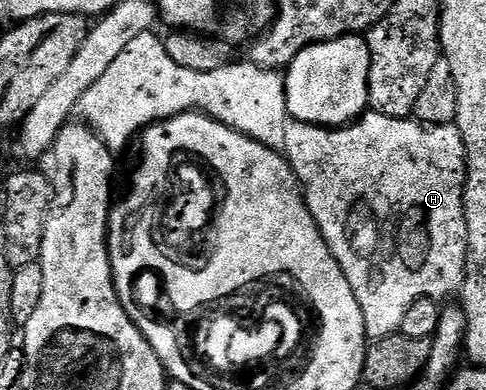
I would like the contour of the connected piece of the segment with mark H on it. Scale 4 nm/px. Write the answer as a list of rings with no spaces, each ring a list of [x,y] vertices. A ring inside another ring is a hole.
[[[371,111],[365,112],[363,117],[343,127],[311,125],[305,121],[290,119],[286,123],[286,143],[282,152],[300,181],[300,188],[304,201],[308,204],[310,215],[318,223],[321,235],[326,239],[334,259],[338,259],[338,267],[342,267],[354,291],[354,299],[358,299],[362,307],[364,331],[369,342],[375,343],[399,334],[400,324],[406,316],[410,303],[423,297],[429,297],[431,301],[443,302],[444,297],[452,297],[455,293],[457,296],[463,290],[466,251],[468,250],[468,232],[464,218],[464,177],[468,173],[468,164],[464,162],[464,140],[456,124],[421,125],[415,119],[391,117]]]

